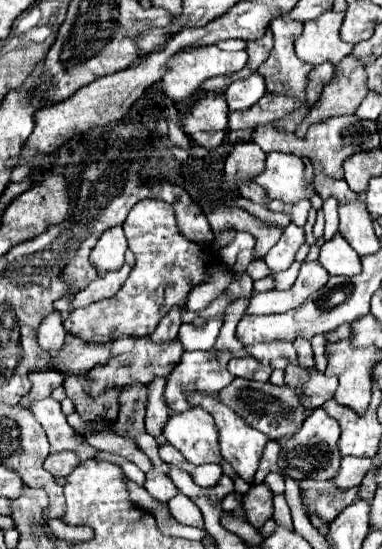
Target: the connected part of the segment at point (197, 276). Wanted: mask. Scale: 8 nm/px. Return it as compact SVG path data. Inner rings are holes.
M140 200L122 224L128 248L136 254L136 264L124 286L112 298L78 308L64 318L66 332L84 342L108 342L120 336L148 336L172 310L184 308L190 290L208 280L208 266L216 262L210 246L184 238L176 224L176 214L162 200Z

